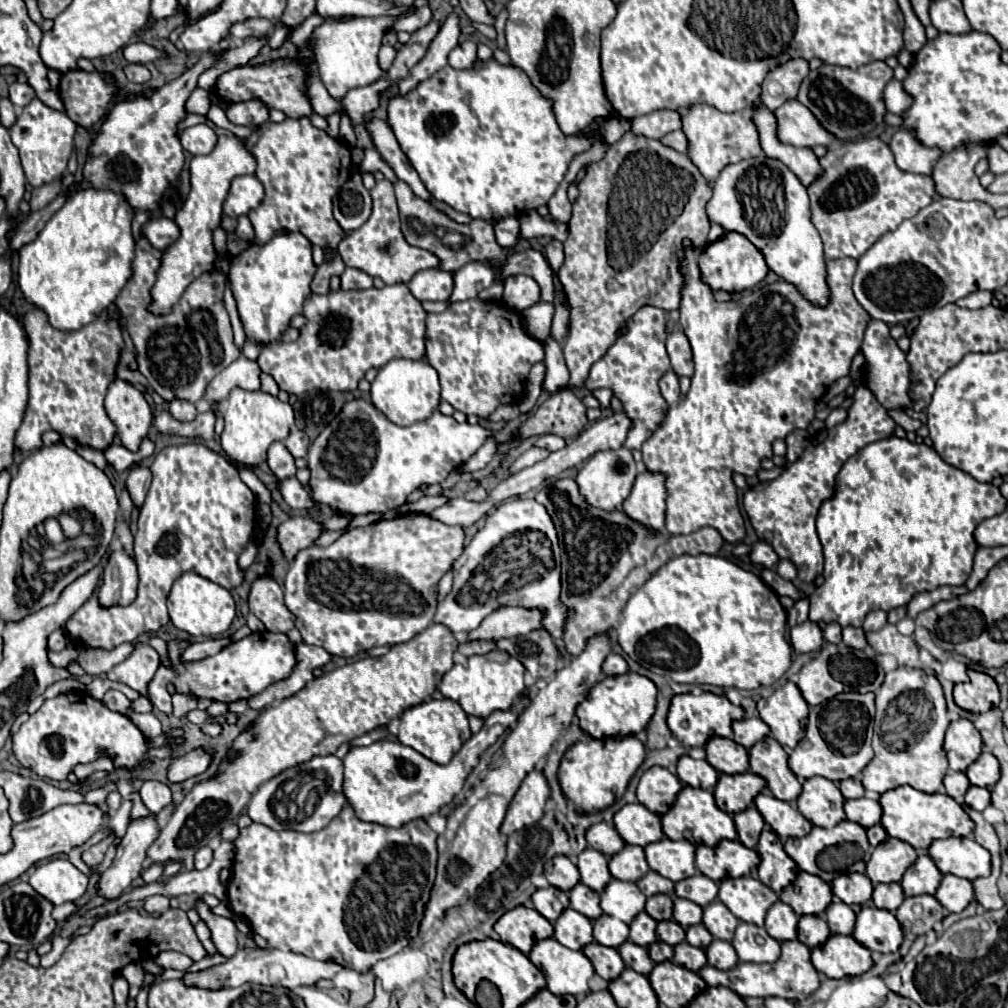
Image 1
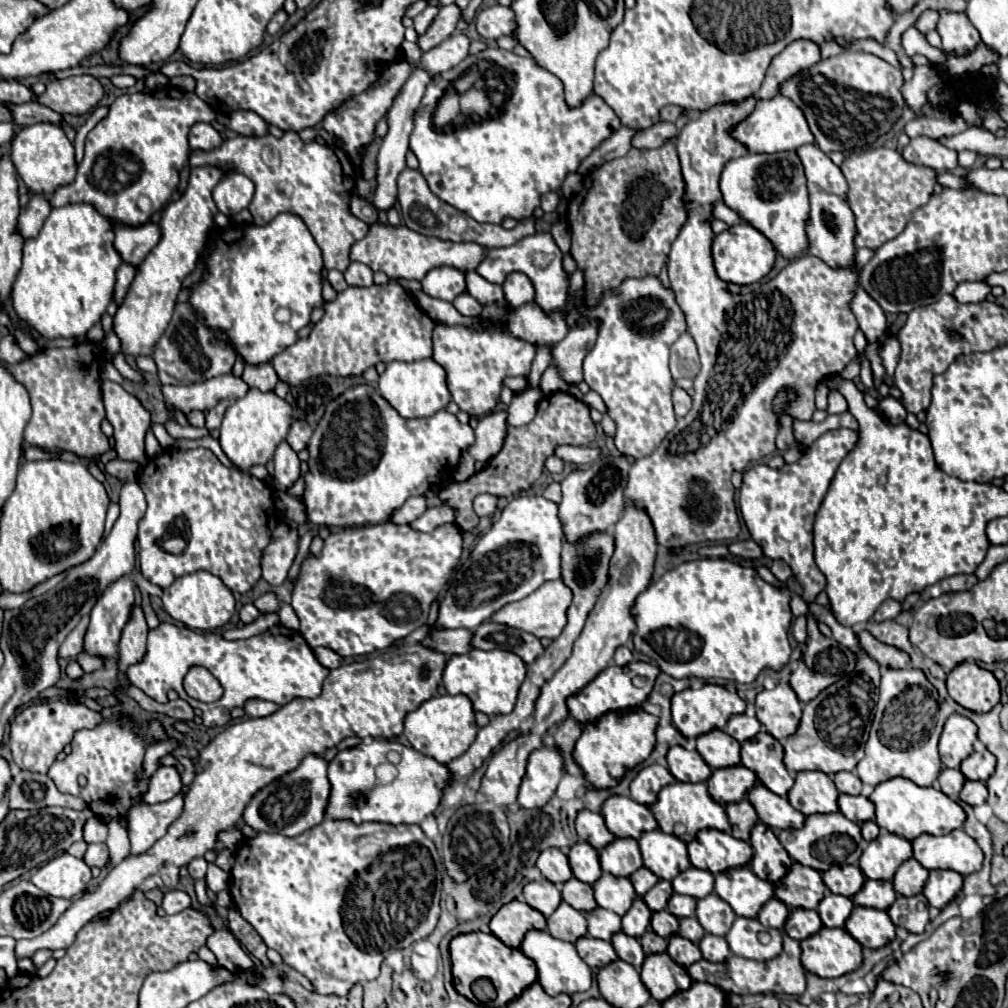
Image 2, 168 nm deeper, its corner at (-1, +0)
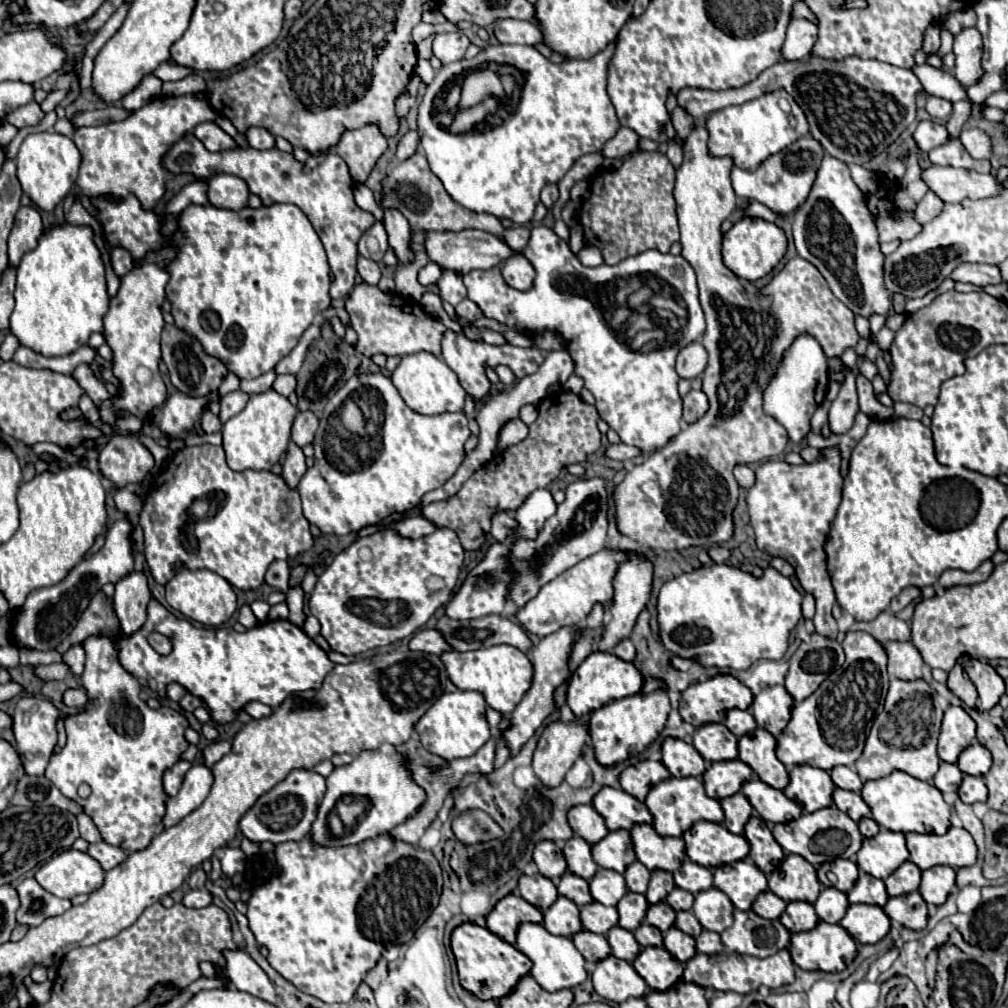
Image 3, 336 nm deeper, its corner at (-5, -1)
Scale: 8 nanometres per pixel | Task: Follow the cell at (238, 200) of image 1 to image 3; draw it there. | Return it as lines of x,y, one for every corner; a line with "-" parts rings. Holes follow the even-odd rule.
218,174
208,180
206,190
208,202
216,208
228,208
228,210
242,210
248,206
248,186
242,178
234,174

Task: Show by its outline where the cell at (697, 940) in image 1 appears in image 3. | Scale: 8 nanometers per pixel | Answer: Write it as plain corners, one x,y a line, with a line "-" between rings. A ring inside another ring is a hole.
680,910
680,912
676,914
676,928
680,928
682,932
686,932
686,934
692,936
692,938
696,938
696,936
702,932
702,926
700,926
700,922
696,920
696,916
694,916
692,910

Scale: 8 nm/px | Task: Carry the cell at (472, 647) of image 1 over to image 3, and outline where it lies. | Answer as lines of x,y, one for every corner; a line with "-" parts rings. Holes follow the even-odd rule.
434,628
428,630
420,630
418,634
412,636
410,640
410,650
418,650
418,652
430,652
430,654
442,654
452,650
446,640
442,638
442,634

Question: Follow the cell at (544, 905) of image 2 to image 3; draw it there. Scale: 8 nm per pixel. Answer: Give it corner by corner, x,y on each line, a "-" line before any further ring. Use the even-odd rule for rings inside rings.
542,874
520,876
518,890
520,890
520,896
524,900
528,900
530,904
534,904
540,912
550,908
558,898
558,890
556,890
554,882

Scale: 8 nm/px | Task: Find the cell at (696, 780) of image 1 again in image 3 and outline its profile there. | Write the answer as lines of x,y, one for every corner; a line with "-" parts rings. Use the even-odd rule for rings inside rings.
666,738
662,742
662,764
676,778
686,778
686,776
700,778
706,770
706,762
696,752
696,748
678,738

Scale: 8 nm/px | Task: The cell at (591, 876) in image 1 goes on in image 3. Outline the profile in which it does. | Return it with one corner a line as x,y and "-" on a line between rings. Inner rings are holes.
572,836
572,838
566,842
566,846
564,846
562,852
564,852
564,858
566,858
566,862
568,862
568,870
570,870
572,874
576,874
576,876
580,876
580,878
584,878
584,880
590,880
590,878
596,874
598,866
596,866
596,862
592,860
590,844
584,842
582,838

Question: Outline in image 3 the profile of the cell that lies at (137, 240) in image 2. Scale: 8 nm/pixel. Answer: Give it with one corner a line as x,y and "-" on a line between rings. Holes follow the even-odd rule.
114,248
110,252
110,264
112,264
118,278
122,278
124,274
128,274
134,268
134,262
132,262
128,250
124,250
124,248

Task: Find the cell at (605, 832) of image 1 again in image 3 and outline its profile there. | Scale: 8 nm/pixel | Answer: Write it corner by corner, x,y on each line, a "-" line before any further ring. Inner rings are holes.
592,804
572,806
572,810
568,810
568,824
572,826
574,834
584,838
588,844
596,844
608,834
604,818
594,810

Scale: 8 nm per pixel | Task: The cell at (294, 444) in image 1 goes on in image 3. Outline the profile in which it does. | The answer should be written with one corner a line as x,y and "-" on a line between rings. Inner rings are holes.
310,410
298,412
292,424
292,442
298,444
300,448
306,444
312,444
316,430
318,430
318,418

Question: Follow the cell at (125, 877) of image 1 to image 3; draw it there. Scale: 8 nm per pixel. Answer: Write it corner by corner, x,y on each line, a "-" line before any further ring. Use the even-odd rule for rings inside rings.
194,764
184,778
184,784
180,792
174,798
168,798
166,802
166,816
162,820
162,826
174,826
178,824
184,816
188,816
192,810
196,810
204,798
210,792
210,786
214,782
214,776
208,766
204,764

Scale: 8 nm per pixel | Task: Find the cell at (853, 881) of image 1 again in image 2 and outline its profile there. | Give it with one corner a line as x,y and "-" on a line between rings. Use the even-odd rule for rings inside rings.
834,865
832,869
822,873
822,879
832,893
844,897
854,897
866,881
862,871
854,865

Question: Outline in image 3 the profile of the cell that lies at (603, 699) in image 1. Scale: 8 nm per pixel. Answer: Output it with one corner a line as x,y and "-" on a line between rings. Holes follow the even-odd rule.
596,650
596,652
590,652
590,656
572,674
566,690
566,702
576,716
584,716
590,710
598,710
600,706
608,704
610,700
638,694
642,684
644,684
644,678
632,662
624,662
612,652
604,654
602,650

